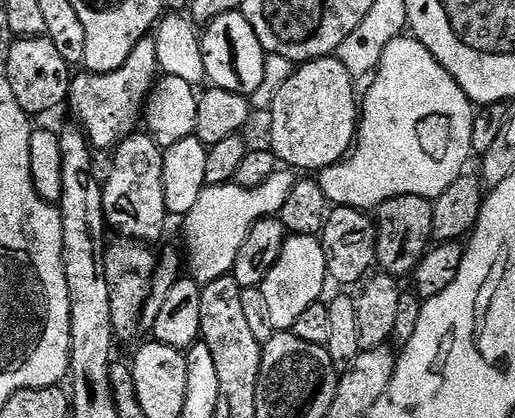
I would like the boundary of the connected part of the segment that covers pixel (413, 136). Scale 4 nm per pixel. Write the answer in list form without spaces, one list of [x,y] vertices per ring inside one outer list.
[[[404,39],[392,40],[381,54],[371,77],[372,85],[364,96],[364,113],[361,116],[359,113],[358,131],[350,151],[339,164],[319,173],[318,180],[325,201],[328,199],[332,204],[345,204],[348,210],[375,210],[387,200],[399,196],[421,196],[431,202],[465,171],[464,163],[470,157],[469,132],[472,131],[473,119],[468,111],[473,111],[474,105],[415,39]]]

